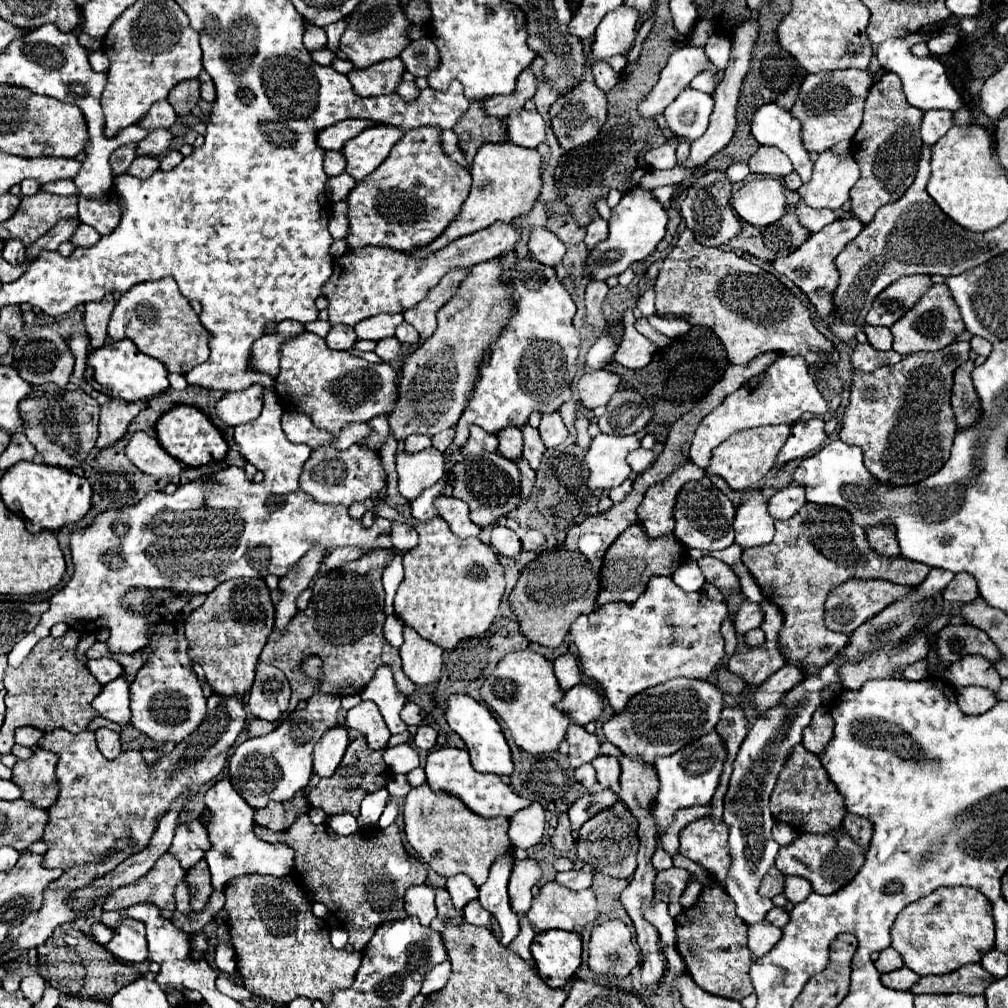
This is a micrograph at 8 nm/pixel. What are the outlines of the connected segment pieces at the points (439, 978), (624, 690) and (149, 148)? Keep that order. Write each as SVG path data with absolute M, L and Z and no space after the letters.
M443 961L443 963L435 965L435 967L425 975L421 993L423 993L423 995L431 995L431 993L439 991L439 989L447 983L449 973L451 973L451 963L449 963L449 961Z
M651 577L647 583L645 593L633 603L611 603L601 605L589 615L581 615L571 625L569 633L573 643L579 651L583 673L597 681L605 699L613 707L615 713L623 711L627 701L659 683L665 683L675 677L693 677L693 679L707 679L711 671L723 659L723 637L721 637L721 623L727 617L727 603L709 599L703 591L687 593L681 587L675 587L671 577Z
M163 129L151 131L151 133L139 143L137 155L153 155L153 157L157 157L157 155L161 155L163 151L167 151L167 149L171 147L173 139L175 139L175 135L173 135L169 129L167 129L167 131L163 131Z

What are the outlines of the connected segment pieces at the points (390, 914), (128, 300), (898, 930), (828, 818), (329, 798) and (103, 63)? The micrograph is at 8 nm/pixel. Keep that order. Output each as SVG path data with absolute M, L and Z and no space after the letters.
M301 815L287 831L271 831L255 825L255 835L267 843L283 843L295 851L293 877L297 885L331 913L341 913L341 927L349 933L349 945L355 951L365 949L381 923L407 917L403 909L405 891L411 885L423 885L427 879L425 865L405 851L395 823L383 831L367 827L367 835L339 837L327 825L313 825L307 815Z
M171 277L145 281L123 293L113 309L107 333L113 341L131 339L139 351L159 359L171 373L185 375L209 357L211 333L197 323L191 303L179 293L177 283Z
M939 887L939 891L917 899L897 915L891 927L891 939L891 947L901 953L905 965L921 977L945 975L963 965L979 963L995 943L991 903L971 887Z
M799 743L791 751L791 757L787 757L785 767L779 773L777 785L771 793L771 813L773 813L775 821L793 825L797 831L829 833L841 825L841 821L847 813L847 807L845 807L843 795L839 795L839 789L835 787L835 783L831 783L827 771L823 771L819 757L809 753Z
M363 735L353 739L343 755L343 763L339 763L339 771L327 779L315 779L315 785L305 787L305 797L313 807L321 807L327 815L351 813L359 817L359 805L365 795L375 793L387 785L387 765L383 761L383 751L373 751L367 747Z
M101 49L93 51L93 53L89 55L89 61L91 61L91 67L93 67L95 71L107 71L107 69L109 69L109 59L105 57L105 53L103 53Z

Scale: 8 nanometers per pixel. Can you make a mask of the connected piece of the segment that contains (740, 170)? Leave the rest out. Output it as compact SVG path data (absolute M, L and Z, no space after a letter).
M731 161L725 173L727 173L727 179L729 179L731 183L739 183L739 181L743 181L751 171L749 171L749 165L747 165L747 163Z

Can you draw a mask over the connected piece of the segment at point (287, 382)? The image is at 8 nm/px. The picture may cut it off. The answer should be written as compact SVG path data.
M309 331L283 343L279 369L275 377L275 395L281 407L287 413L301 411L309 415L319 429L331 433L337 433L347 423L369 421L377 415L391 413L397 401L397 371L389 363L369 363L347 351L333 351L325 345L323 337Z

